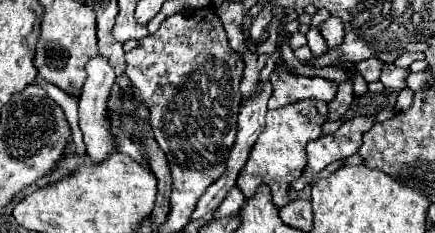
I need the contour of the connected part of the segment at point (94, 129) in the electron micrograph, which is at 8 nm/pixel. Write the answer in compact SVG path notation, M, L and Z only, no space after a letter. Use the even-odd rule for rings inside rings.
M95 55L95 57L89 57L87 65L85 65L85 71L87 71L87 81L83 85L83 91L79 95L79 127L83 131L83 141L85 141L85 147L87 147L87 153L91 157L93 163L99 163L103 161L111 151L115 151L113 147L113 135L109 133L109 123L107 123L107 107L105 107L105 101L109 97L109 89L115 81L115 71L111 69L111 63L107 61L107 57L103 55Z

